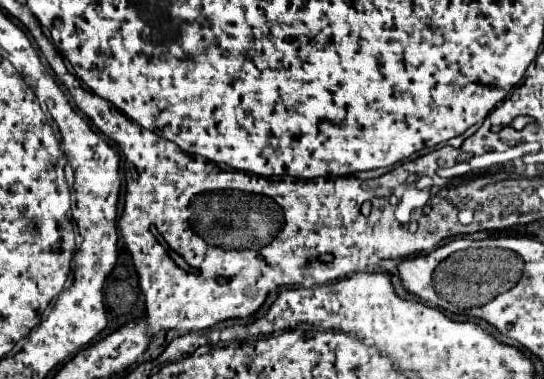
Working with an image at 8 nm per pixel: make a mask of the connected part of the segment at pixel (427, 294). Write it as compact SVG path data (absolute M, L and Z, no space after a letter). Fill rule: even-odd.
M455 238L443 246L439 246L437 250L417 256L413 260L405 260L399 264L399 276L403 280L403 286L417 294L421 300L425 302L433 302L435 306L441 306L443 310L453 312L453 304L445 304L445 300L441 300L441 296L437 296L437 290L433 288L433 268L437 268L437 264L441 260L445 260L445 256L463 250L463 248L471 248L473 240L467 238Z

